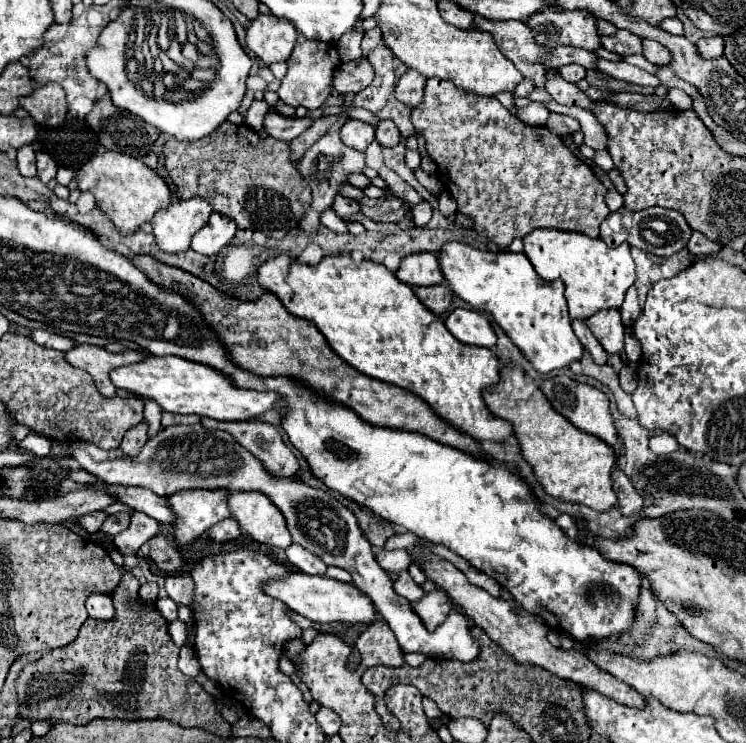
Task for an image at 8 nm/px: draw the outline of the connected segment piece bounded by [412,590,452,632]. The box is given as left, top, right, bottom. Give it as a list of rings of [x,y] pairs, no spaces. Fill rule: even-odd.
[[[438,590],[428,592],[420,602],[412,602],[412,606],[418,610],[418,616],[422,618],[430,632],[445,622],[452,610],[452,604],[446,592],[438,592]]]

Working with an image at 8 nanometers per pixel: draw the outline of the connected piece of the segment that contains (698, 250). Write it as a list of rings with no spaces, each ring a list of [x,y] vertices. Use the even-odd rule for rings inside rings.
[[[694,232],[690,242],[688,242],[688,250],[690,250],[690,254],[694,254],[698,258],[708,258],[708,256],[716,256],[718,254],[720,244],[714,244],[706,236],[702,236],[700,232]]]

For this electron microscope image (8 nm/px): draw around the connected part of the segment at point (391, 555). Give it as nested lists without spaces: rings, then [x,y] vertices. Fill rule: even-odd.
[[[382,550],[382,552],[378,552],[376,560],[390,574],[400,574],[400,572],[408,570],[408,566],[412,564],[412,558],[406,550],[390,550],[390,552]]]

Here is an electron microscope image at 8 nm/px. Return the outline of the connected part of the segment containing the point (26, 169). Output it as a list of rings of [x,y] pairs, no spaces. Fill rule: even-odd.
[[[32,144],[18,148],[16,162],[18,162],[18,170],[22,176],[36,176],[36,152]]]

